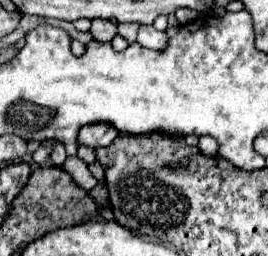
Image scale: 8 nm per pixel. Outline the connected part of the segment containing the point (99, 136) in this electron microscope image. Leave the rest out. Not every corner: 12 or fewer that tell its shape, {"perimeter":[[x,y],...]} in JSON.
{"perimeter":[[86,124],[78,144],[110,146],[118,130],[112,124]]}

